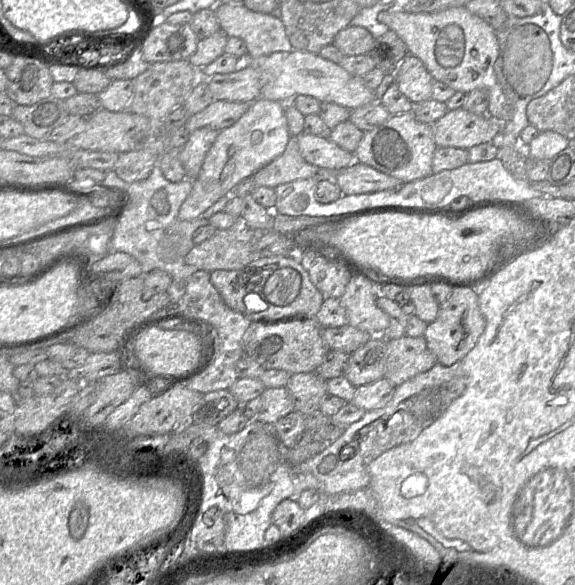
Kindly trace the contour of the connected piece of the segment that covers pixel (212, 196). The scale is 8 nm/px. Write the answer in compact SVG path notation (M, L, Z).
M259 97L249 104L247 111L236 123L219 131L206 154L199 174L193 179L190 194L179 209L179 220L186 221L200 217L234 186L253 176L284 152L290 139L285 116L286 104L288 103Z

